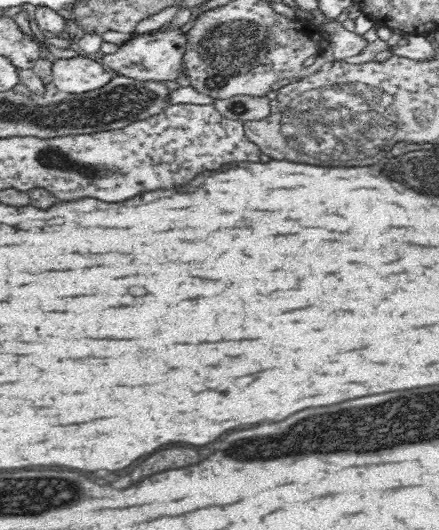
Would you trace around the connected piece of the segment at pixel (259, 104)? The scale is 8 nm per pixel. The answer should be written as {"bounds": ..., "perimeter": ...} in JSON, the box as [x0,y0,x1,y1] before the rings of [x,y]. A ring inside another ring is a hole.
{"bounds":[211,94,271,121],"perimeter":[[[238,94],[230,98],[214,99],[211,102],[224,118],[239,121],[257,121],[269,116],[271,107],[267,97]]]}

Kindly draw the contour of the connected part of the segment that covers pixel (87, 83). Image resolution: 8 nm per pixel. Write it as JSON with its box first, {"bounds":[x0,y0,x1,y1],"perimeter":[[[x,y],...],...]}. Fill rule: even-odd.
{"bounds":[52,55,118,95],"perimeter":[[[85,55],[58,59],[53,63],[52,74],[55,88],[76,95],[103,88],[118,75],[112,69],[106,69],[99,61]]]}

